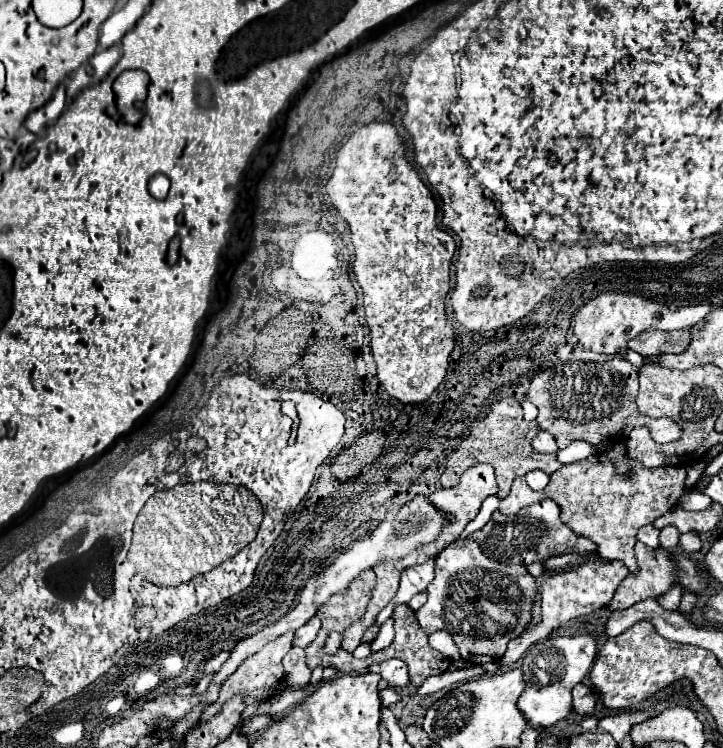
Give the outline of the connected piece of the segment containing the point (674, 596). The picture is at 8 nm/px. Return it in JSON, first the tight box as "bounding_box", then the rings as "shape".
{"bounding_box":[658,582,686,610],"shape":[[[674,582],[660,598],[658,598],[658,604],[664,606],[666,610],[676,610],[680,606],[680,598],[682,594],[686,592],[686,588],[680,584],[680,582]]]}

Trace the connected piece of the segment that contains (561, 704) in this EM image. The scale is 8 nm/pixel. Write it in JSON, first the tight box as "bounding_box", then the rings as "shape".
{"bounding_box":[518,634,598,726],"shape":[[[574,634],[574,636],[558,636],[536,642],[528,654],[524,654],[522,670],[526,676],[528,690],[518,698],[518,708],[528,718],[530,726],[554,726],[564,720],[572,712],[572,688],[578,682],[588,678],[588,672],[596,660],[596,640],[598,634]]]}

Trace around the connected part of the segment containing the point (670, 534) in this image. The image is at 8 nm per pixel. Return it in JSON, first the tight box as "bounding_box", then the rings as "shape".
{"bounding_box":[660,526,680,556],"shape":[[[674,526],[662,528],[660,530],[660,548],[670,556],[672,550],[678,546],[678,538],[680,538],[680,532]]]}

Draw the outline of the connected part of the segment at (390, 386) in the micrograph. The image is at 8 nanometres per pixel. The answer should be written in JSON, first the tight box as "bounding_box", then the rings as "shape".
{"bounding_box":[328,122,456,404],"shape":[[[372,122],[370,126],[364,126],[360,132],[354,132],[354,136],[340,150],[340,156],[336,160],[336,172],[330,178],[330,182],[328,182],[328,194],[330,194],[332,204],[338,208],[338,212],[342,214],[342,218],[348,222],[348,226],[352,230],[354,274],[356,274],[358,284],[362,286],[362,298],[364,298],[364,308],[366,308],[366,322],[370,326],[370,348],[372,348],[372,354],[374,354],[374,360],[376,360],[376,366],[378,366],[378,380],[382,382],[386,392],[390,396],[398,398],[400,402],[404,402],[404,404],[422,404],[436,390],[436,386],[444,380],[448,358],[450,358],[450,352],[454,348],[454,340],[452,340],[454,332],[452,332],[450,322],[446,320],[445,310],[446,297],[450,290],[450,262],[452,262],[452,256],[454,256],[454,250],[456,250],[454,238],[448,232],[444,232],[444,230],[440,230],[436,226],[436,202],[432,198],[432,192],[420,180],[416,170],[406,162],[402,138],[396,134],[396,128],[390,126],[390,124]]]}

